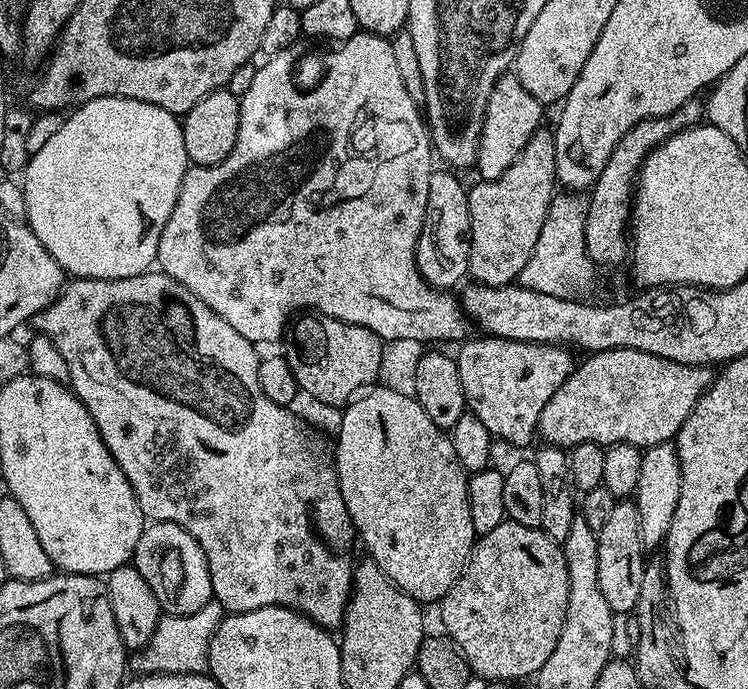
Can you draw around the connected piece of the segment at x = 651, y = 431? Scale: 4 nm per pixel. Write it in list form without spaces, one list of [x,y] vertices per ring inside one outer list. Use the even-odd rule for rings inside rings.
[[[615,348],[605,352],[591,353],[584,361],[577,363],[572,372],[562,382],[562,386],[546,402],[538,425],[538,436],[545,445],[570,450],[582,442],[594,442],[611,446],[632,444],[641,450],[655,444],[667,444],[680,432],[686,418],[694,410],[701,392],[711,386],[714,372],[711,367],[695,368],[689,364],[670,362],[642,350]]]

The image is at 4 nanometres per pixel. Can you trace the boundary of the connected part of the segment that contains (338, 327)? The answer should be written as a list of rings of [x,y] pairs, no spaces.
[[[304,314],[299,319],[291,325],[288,349],[283,349],[282,355],[288,360],[299,391],[304,396],[313,396],[320,404],[344,406],[379,381],[385,343],[380,337],[362,326],[347,324],[338,318]]]

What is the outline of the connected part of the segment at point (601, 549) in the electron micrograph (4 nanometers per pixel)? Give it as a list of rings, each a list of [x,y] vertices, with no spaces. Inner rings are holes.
[[[628,498],[617,499],[614,511],[611,512],[609,520],[602,525],[602,530],[596,533],[598,538],[598,587],[602,595],[610,605],[614,614],[620,612],[635,613],[638,594],[642,594],[642,574],[646,563],[646,549],[642,546],[642,534],[638,530],[638,510],[635,503]]]

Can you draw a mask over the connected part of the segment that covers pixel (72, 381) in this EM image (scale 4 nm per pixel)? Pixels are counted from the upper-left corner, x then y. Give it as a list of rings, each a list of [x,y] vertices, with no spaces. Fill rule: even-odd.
[[[149,270],[138,274],[134,278],[118,278],[117,280],[81,280],[72,278],[65,283],[56,295],[56,300],[50,306],[46,306],[46,310],[42,310],[37,316],[33,316],[30,321],[32,327],[41,336],[49,336],[54,342],[54,346],[58,346],[58,354],[62,354],[62,359],[66,361],[66,370],[68,371],[68,384],[76,397],[82,402],[82,406],[86,406],[86,410],[90,414],[90,418],[94,418],[94,426],[98,426],[98,434],[102,438],[102,442],[106,446],[106,450],[110,450],[110,454],[118,462],[118,466],[122,470],[122,474],[126,474],[126,478],[130,482],[130,486],[134,490],[134,494],[138,498],[138,506],[142,510],[142,514],[149,521],[159,522],[165,520],[171,524],[182,526],[182,530],[186,530],[198,542],[198,546],[202,546],[202,550],[206,554],[206,562],[210,570],[210,582],[212,583],[212,595],[224,607],[225,613],[228,614],[250,614],[259,608],[266,606],[278,606],[279,608],[292,608],[296,612],[302,612],[310,617],[314,623],[319,624],[321,628],[336,630],[343,625],[344,611],[348,608],[348,597],[352,594],[352,578],[354,575],[354,559],[352,560],[352,540],[354,544],[354,529],[352,519],[346,510],[346,506],[340,497],[340,487],[336,481],[336,469],[334,467],[334,456],[330,451],[330,444],[323,440],[314,429],[308,424],[303,424],[298,417],[295,416],[291,407],[284,407],[278,403],[271,401],[270,398],[263,393],[262,385],[258,380],[258,368],[261,361],[257,345],[251,344],[246,338],[242,338],[242,334],[238,334],[238,330],[234,330],[234,326],[230,326],[230,322],[226,322],[218,314],[214,314],[214,310],[210,310],[210,306],[206,306],[206,302],[202,302],[194,294],[190,294],[190,290],[186,290],[186,286],[182,286],[178,282],[174,282],[174,278],[170,278],[164,272],[159,270]]]

